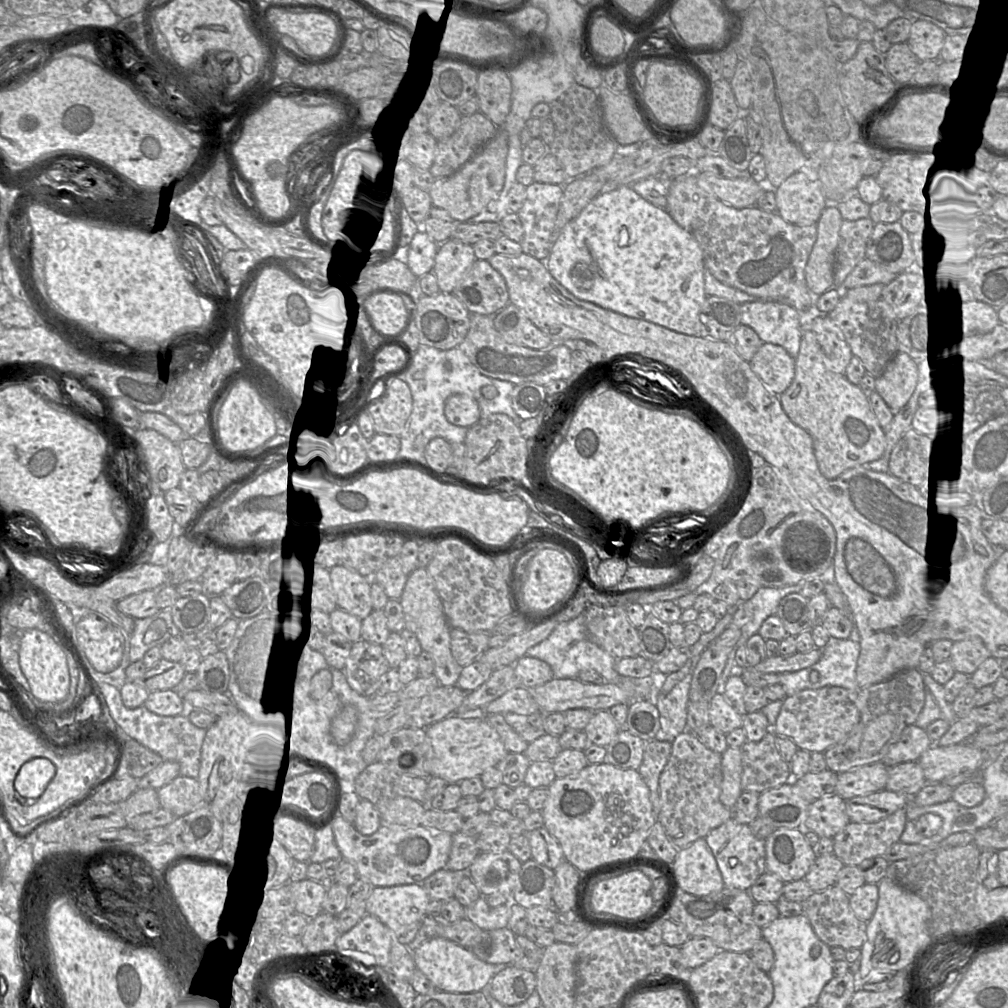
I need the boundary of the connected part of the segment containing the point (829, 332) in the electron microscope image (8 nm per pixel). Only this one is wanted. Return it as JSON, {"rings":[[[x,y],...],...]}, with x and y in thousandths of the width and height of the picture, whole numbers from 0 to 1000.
{"rings":[[[820,313],[808,315],[804,321],[817,350],[817,361],[823,368],[837,371],[846,350],[836,332]]]}

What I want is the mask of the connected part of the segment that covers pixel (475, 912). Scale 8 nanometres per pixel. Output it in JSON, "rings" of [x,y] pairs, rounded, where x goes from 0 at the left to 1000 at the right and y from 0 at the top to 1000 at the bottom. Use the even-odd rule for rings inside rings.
{"rings":[[[481,890],[461,900],[461,911],[480,924],[501,921],[506,911],[506,897],[487,901]]]}

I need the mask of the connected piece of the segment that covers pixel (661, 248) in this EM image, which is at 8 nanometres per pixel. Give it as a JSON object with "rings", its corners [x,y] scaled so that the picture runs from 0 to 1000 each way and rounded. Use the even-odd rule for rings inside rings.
{"rings":[[[625,185],[598,189],[554,231],[541,258],[546,272],[571,296],[615,312],[638,316],[673,330],[692,333],[693,312],[701,295],[697,249],[661,207],[651,205]]]}

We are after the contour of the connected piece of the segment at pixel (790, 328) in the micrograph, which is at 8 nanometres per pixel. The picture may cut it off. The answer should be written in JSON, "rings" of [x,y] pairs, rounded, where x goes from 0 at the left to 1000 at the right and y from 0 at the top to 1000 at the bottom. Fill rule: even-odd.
{"rings":[[[769,299],[739,300],[735,305],[735,321],[745,324],[758,340],[776,343],[786,355],[790,355],[795,341],[795,310],[780,301]]]}

